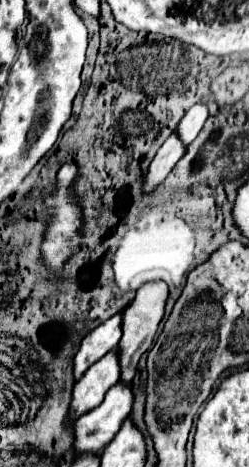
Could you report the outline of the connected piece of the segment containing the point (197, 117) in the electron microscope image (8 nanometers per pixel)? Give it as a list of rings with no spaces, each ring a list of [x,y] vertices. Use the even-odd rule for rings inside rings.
[[[203,101],[193,105],[185,113],[185,117],[179,123],[179,137],[183,139],[185,145],[189,145],[199,135],[199,131],[203,129],[207,117],[209,117],[209,109],[207,109],[207,103],[203,103]]]

